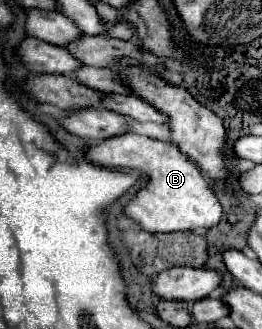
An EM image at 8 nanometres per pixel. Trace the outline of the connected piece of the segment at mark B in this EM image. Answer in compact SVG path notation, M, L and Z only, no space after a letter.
M127 133L121 137L113 137L91 145L87 151L89 161L105 165L105 167L127 167L137 169L149 175L149 183L143 191L139 191L131 203L125 207L125 215L135 219L143 229L155 233L169 231L189 231L199 227L215 227L223 215L221 203L217 201L211 185L201 175L199 167L179 151L177 145L167 141L151 139L145 135Z

